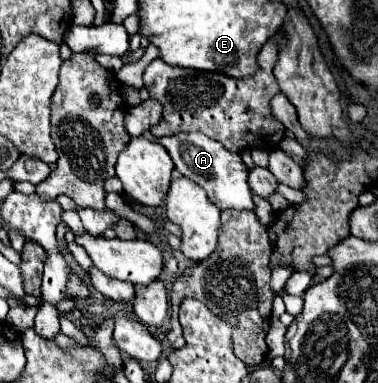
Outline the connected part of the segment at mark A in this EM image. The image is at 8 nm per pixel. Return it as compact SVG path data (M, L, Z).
M191 132L191 134L177 134L177 136L165 136L165 138L153 138L155 142L163 144L167 152L171 154L171 160L175 168L201 188L205 188L207 198L219 208L219 210L255 210L253 194L247 184L247 166L243 164L239 154L233 154L221 146L221 142L207 138L205 134Z

